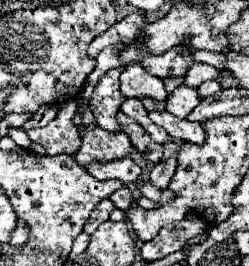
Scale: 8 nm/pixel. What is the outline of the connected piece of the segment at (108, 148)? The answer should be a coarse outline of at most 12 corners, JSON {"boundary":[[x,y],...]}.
{"boundary":[[96,127],[82,135],[72,155],[80,167],[130,157],[134,147],[124,131]]}

